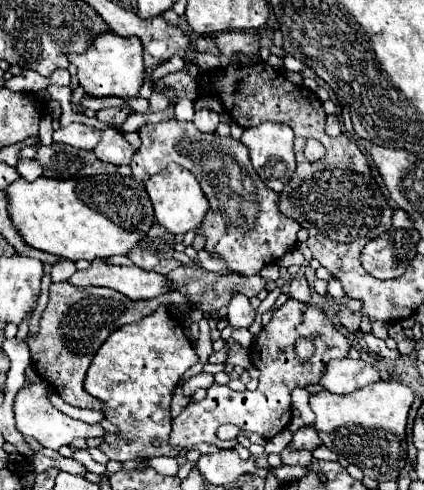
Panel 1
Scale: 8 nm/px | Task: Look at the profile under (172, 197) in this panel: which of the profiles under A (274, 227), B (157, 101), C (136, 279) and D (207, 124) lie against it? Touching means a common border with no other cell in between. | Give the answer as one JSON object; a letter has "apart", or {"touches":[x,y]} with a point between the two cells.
{"A":{"touches":[197,182]},"B":"apart","C":"apart","D":"apart"}

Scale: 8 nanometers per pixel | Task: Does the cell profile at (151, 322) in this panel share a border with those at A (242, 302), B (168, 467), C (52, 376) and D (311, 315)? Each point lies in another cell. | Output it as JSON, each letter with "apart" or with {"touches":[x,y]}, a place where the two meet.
{"A":"apart","B":{"touches":[163,456]},"C":{"touches":[99,348]},"D":{"touches":[168,438]}}

